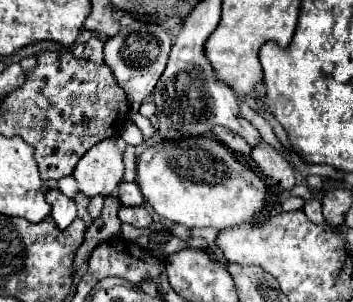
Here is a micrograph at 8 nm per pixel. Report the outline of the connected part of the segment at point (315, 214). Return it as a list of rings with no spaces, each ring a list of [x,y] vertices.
[[[310,199],[310,201],[306,201],[306,205],[304,205],[304,213],[308,215],[308,219],[310,219],[312,223],[322,225],[322,227],[332,227],[332,225],[326,223],[326,219],[324,219],[324,215],[322,215],[322,205],[320,205],[318,199]]]

